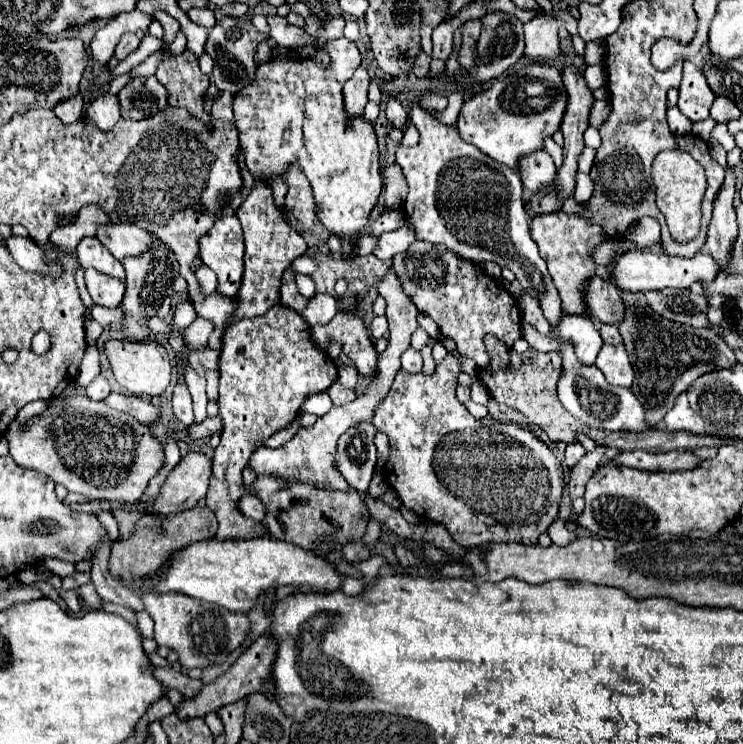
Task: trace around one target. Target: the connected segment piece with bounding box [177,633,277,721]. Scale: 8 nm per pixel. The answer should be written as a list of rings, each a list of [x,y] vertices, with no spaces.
[[[263,633],[261,637],[257,637],[243,653],[241,657],[221,675],[217,677],[213,683],[205,685],[199,695],[195,699],[187,699],[181,707],[179,707],[179,719],[187,720],[191,717],[205,717],[207,713],[211,711],[219,711],[223,705],[229,705],[229,703],[235,703],[237,699],[241,697],[247,697],[251,693],[259,693],[259,681],[261,681],[261,693],[267,695],[267,697],[275,697],[275,679],[273,679],[273,663],[275,663],[275,657],[277,657],[277,641],[269,635],[269,633]]]

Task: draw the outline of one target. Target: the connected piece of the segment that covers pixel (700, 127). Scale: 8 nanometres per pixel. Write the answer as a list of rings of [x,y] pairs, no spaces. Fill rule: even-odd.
[[[711,117],[705,119],[705,121],[701,121],[701,123],[695,123],[695,125],[693,125],[693,135],[701,137],[701,139],[709,139],[709,135],[711,135],[711,131],[713,131],[715,125],[717,125],[717,123],[715,123]]]

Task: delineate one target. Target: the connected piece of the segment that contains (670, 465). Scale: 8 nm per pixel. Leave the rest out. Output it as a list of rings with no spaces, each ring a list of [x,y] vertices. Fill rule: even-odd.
[[[625,451],[619,453],[611,463],[645,469],[645,471],[675,471],[675,469],[693,469],[697,457],[691,451],[669,451],[669,453],[647,453],[647,451]]]

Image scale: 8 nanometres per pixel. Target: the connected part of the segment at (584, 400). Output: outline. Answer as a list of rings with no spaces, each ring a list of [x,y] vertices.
[[[561,341],[561,357],[563,357],[563,369],[565,369],[565,377],[559,381],[557,385],[557,393],[559,399],[563,403],[563,407],[579,421],[587,423],[589,427],[599,427],[599,429],[607,429],[607,431],[631,431],[631,433],[643,433],[653,429],[645,417],[645,409],[641,405],[641,401],[633,395],[631,389],[625,387],[615,387],[611,383],[607,383],[607,379],[603,377],[603,373],[597,367],[585,367],[581,363],[577,363],[577,357],[573,355],[573,349],[569,347],[569,343]]]

